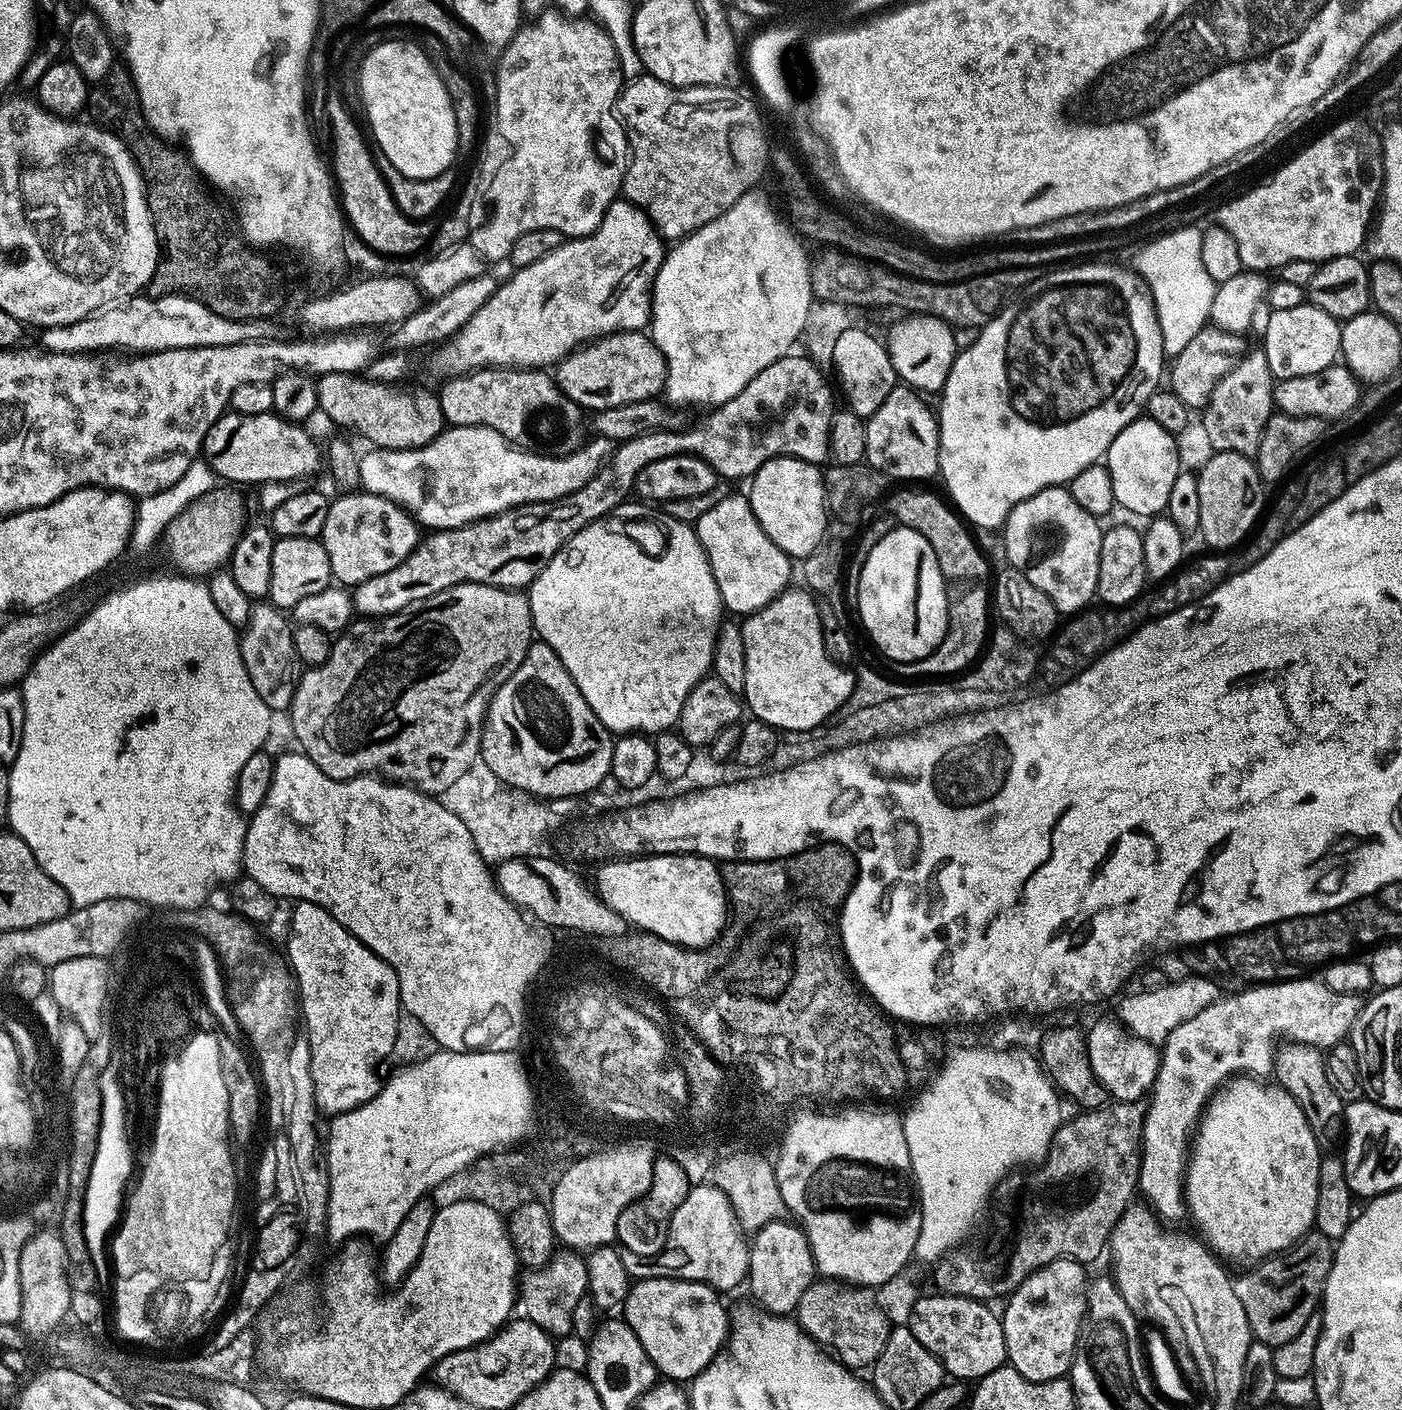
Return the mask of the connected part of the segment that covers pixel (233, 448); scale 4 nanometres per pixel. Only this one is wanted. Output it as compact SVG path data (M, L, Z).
M225 411L206 434L202 456L217 477L221 481L229 480L224 482L232 486L259 486L271 480L303 481L304 476L312 476L322 468L321 445L319 448L312 441L304 426L277 416L275 411L253 416Z

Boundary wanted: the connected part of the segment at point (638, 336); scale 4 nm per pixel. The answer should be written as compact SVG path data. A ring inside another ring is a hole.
M613 332L610 336L601 336L576 351L565 356L554 368L554 379L564 397L584 410L599 410L629 404L635 400L650 400L659 397L666 382L666 362L658 350L651 335L639 332Z

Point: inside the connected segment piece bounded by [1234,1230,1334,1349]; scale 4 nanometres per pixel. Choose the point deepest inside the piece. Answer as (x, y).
(1281, 1293)

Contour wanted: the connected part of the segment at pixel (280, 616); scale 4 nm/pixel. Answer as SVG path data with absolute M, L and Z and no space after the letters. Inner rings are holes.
M271 602L253 603L248 623L239 633L242 662L246 662L246 674L250 674L254 690L258 690L262 702L266 702L266 706L270 706L272 712L291 709L292 699L298 690L298 682L302 675L298 650L294 650L293 625L290 620L288 624L284 616L287 615Z

